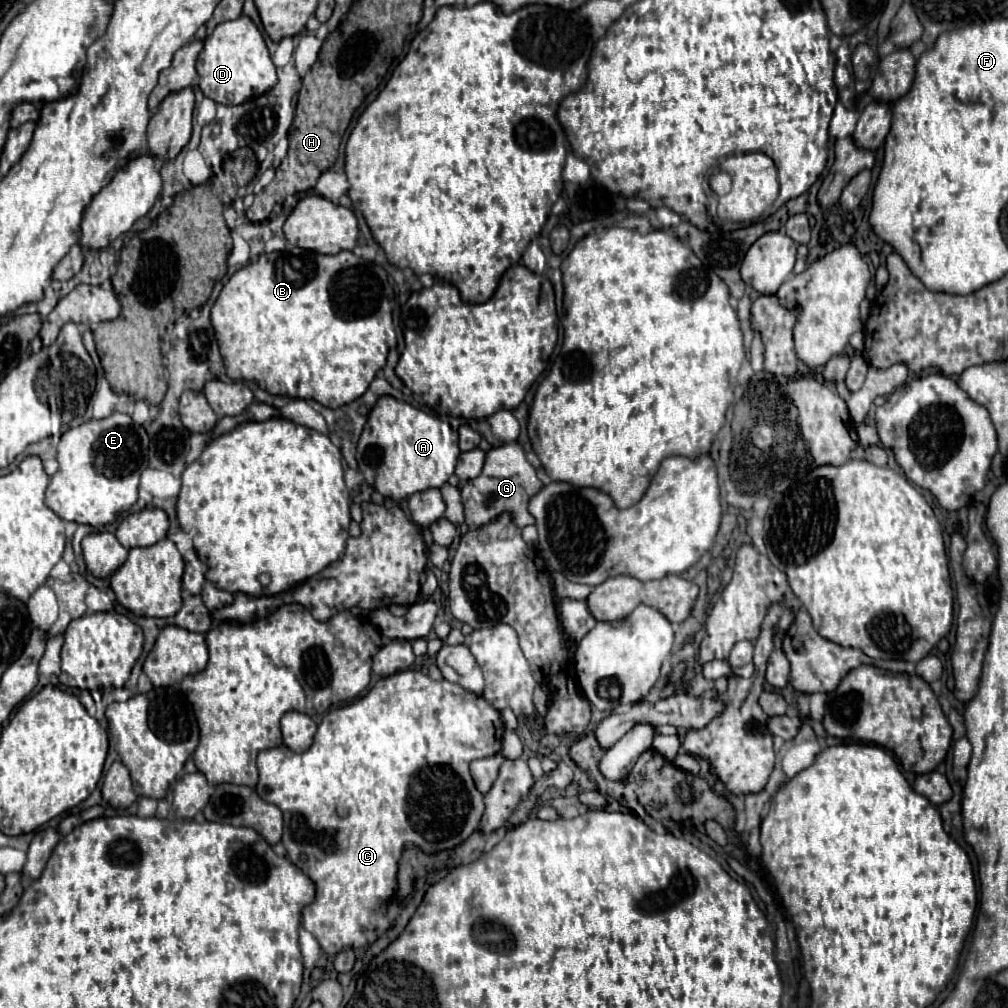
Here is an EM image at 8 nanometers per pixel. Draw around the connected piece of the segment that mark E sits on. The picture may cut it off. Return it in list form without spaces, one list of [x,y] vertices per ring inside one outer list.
[[[115,412],[105,420],[91,420],[61,436],[57,448],[59,470],[49,480],[45,504],[61,518],[93,528],[111,524],[137,502],[141,470],[147,468],[149,436],[127,414]]]

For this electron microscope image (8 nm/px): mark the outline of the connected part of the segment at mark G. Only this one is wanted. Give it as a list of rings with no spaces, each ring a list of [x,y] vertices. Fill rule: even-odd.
[[[517,442],[511,444],[501,444],[497,448],[491,448],[487,452],[485,458],[485,466],[483,472],[469,480],[463,488],[461,488],[461,500],[465,506],[465,522],[467,526],[479,528],[487,522],[491,522],[495,516],[499,516],[503,510],[509,510],[511,516],[515,518],[515,524],[519,528],[527,526],[527,524],[535,524],[535,518],[531,518],[531,514],[527,512],[527,502],[533,494],[537,494],[541,490],[541,482],[535,474],[535,468],[527,462],[523,448]]]

